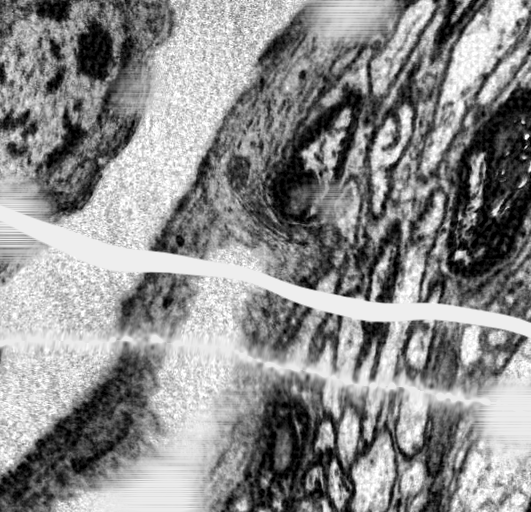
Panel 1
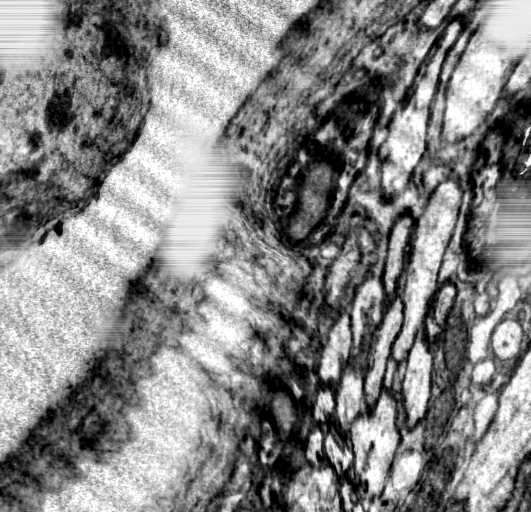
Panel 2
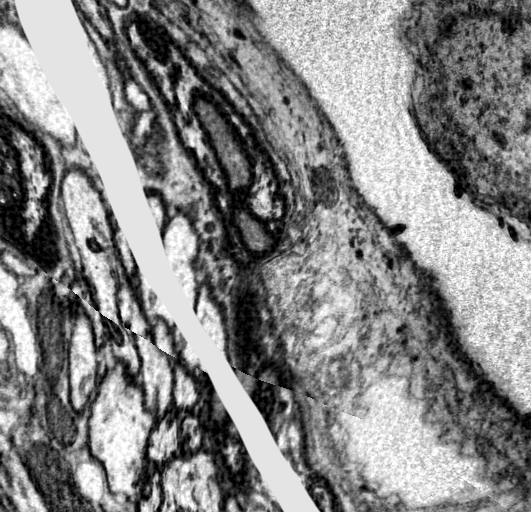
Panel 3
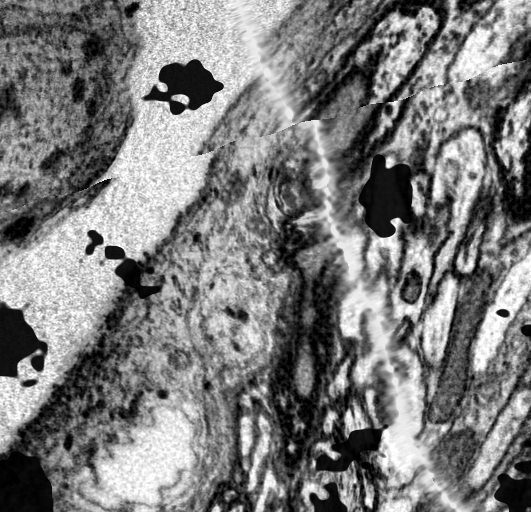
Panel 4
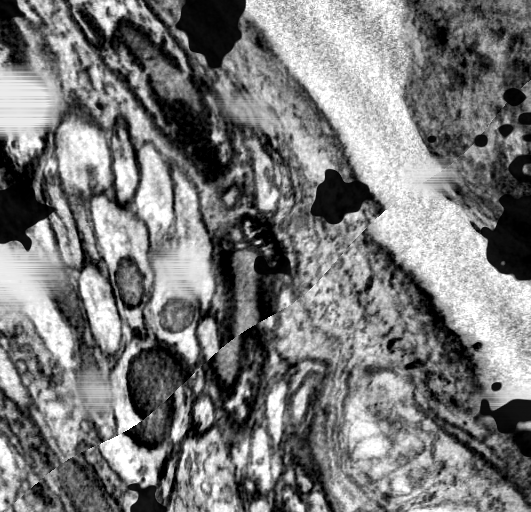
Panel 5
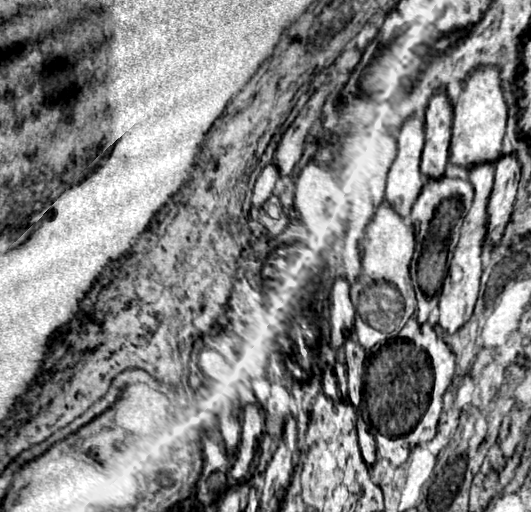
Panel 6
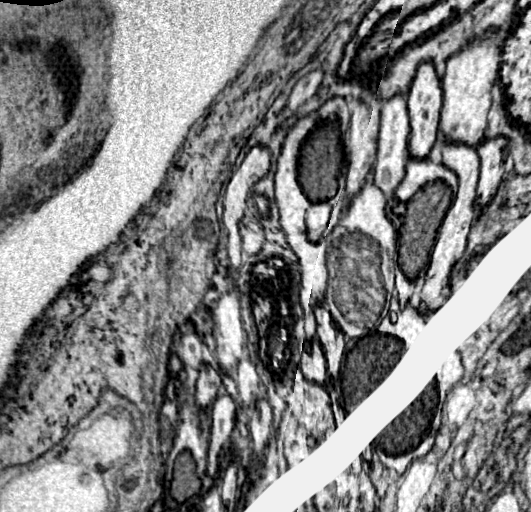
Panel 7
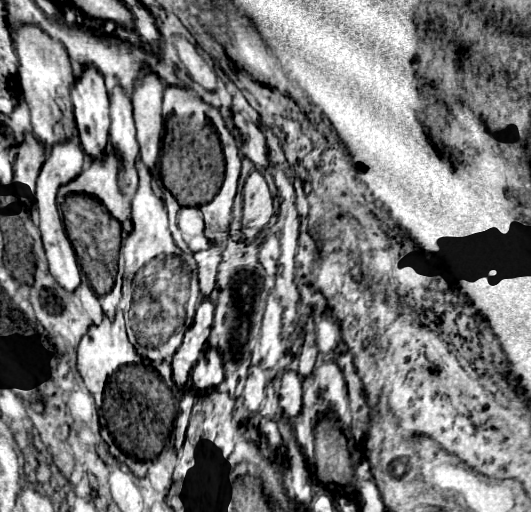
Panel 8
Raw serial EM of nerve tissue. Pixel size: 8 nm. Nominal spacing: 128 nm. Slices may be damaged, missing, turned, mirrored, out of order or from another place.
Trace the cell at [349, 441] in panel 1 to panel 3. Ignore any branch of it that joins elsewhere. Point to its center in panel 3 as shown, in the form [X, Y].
[156, 373]

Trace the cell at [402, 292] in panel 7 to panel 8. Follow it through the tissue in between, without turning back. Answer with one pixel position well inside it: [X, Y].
[108, 302]

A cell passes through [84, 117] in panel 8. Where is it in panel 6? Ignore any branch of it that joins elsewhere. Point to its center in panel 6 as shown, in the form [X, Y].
[438, 118]

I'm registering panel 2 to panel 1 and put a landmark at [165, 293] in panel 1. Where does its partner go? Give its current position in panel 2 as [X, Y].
[174, 285]

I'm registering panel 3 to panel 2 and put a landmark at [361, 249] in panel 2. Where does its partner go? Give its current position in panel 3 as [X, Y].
[195, 248]

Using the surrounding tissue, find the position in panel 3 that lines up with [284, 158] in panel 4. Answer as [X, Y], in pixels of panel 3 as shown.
[285, 154]

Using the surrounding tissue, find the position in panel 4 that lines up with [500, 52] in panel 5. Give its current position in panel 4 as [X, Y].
[31, 69]

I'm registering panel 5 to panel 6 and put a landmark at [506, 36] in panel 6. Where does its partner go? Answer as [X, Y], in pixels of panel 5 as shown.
[47, 44]

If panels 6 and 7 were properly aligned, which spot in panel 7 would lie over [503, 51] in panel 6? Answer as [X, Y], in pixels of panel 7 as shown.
[485, 49]

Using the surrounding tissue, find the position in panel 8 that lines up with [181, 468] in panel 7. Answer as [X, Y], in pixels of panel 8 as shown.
[336, 465]

